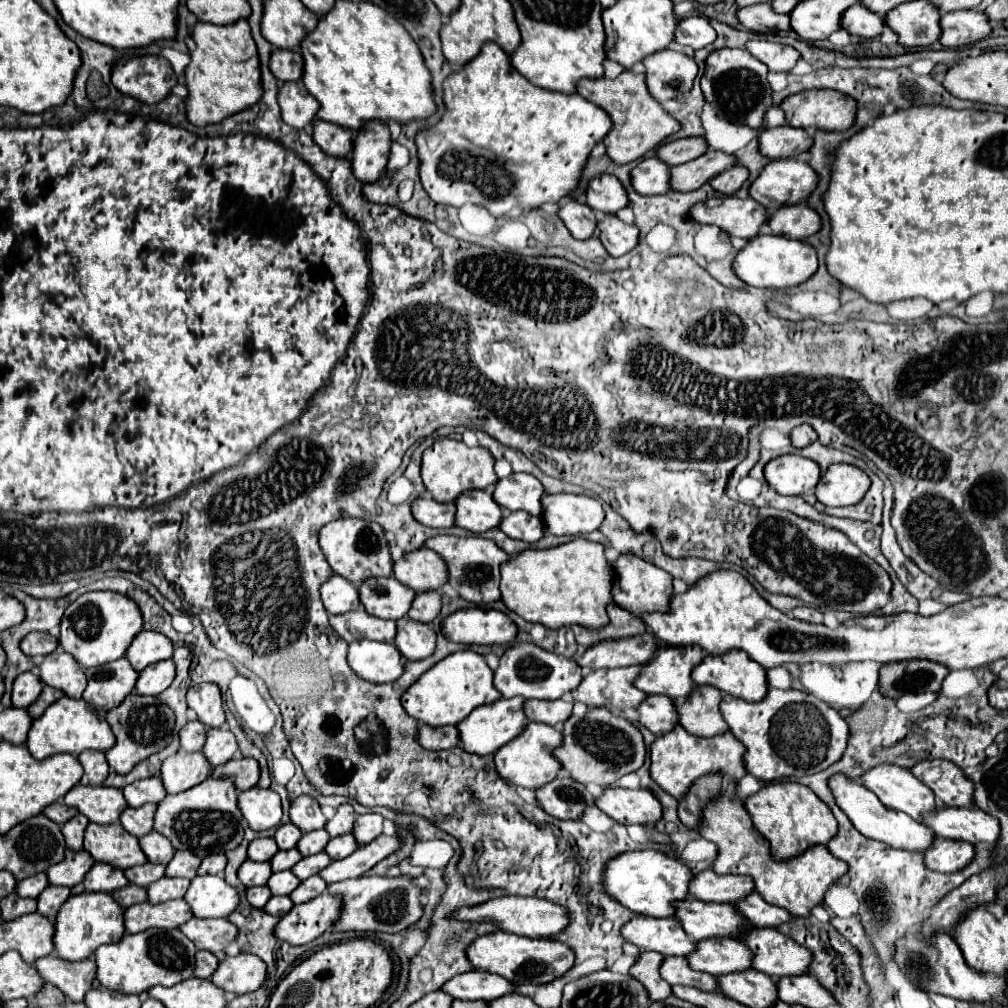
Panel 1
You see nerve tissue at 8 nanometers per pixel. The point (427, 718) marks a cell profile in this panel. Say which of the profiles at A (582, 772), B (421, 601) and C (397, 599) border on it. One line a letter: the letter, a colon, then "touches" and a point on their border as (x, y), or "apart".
A: apart
B: apart
C: apart

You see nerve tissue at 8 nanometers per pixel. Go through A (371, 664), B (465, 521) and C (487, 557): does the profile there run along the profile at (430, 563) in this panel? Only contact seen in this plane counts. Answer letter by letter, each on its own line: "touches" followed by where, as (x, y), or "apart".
A: apart
B: apart
C: touches (443, 559)

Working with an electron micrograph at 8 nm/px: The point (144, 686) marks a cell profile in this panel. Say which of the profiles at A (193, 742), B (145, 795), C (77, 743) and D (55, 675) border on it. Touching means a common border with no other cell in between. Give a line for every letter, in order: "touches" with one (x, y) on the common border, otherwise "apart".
A: apart
B: apart
C: apart
D: apart

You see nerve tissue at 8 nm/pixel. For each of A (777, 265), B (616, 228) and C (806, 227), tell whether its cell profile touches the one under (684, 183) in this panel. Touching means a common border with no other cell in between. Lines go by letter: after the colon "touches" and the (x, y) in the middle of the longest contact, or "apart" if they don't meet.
A: apart
B: apart
C: apart

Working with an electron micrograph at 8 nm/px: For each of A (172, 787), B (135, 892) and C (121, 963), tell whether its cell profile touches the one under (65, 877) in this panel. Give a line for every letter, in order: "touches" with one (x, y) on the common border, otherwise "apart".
A: apart
B: apart
C: apart

